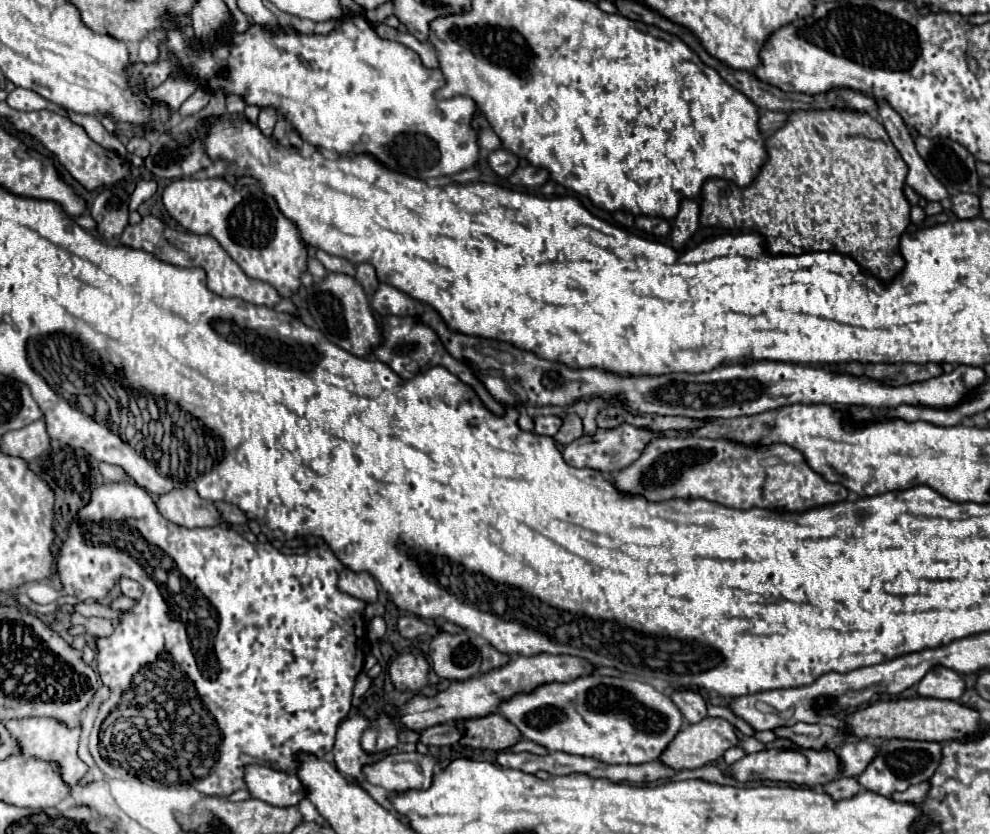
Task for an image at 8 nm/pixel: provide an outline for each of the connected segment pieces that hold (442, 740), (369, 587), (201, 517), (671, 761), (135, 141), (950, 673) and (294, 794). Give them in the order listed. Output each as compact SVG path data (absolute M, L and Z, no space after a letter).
M441 723L441 725L433 725L433 727L423 729L419 733L419 743L427 745L427 747L429 745L441 747L441 745L453 745L453 743L457 743L459 737L461 737L461 733L453 725Z
M345 567L343 573L339 575L339 589L343 589L351 597L357 597L365 603L377 601L377 583L375 583L373 575L367 571L355 573Z
M171 489L155 501L159 513L183 527L213 527L223 523L217 507L197 495L195 489Z
M705 717L701 719L699 723L689 723L685 725L677 735L675 739L665 747L665 751L659 755L659 761L669 767L669 769L697 769L697 767L703 767L707 763L713 763L717 761L719 757L723 757L723 753L729 749L729 747L735 747L737 745L737 735L735 735L735 727L721 719L721 717Z
M133 137L127 143L127 151L133 153L133 155L139 155L139 157L147 157L147 153L149 153L149 141L145 137Z
M937 665L917 683L917 691L921 697L959 701L965 691L965 681L953 669Z
M245 765L243 777L251 797L275 807L297 805L305 797L305 789L295 773L275 771L265 765Z

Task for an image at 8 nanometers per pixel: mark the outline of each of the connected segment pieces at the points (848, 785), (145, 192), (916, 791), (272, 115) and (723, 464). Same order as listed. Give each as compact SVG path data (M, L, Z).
M839 777L837 781L831 781L831 783L823 785L823 791L833 801L841 801L841 799L847 799L847 797L855 797L861 791L861 785L851 777Z
M141 179L141 181L137 181L135 191L133 191L133 197L129 200L129 210L137 210L137 207L143 201L147 201L155 193L155 189L157 189L157 183L153 179Z
M921 783L921 785L911 785L911 789L903 791L903 793L893 793L889 795L893 801L923 801L927 793L927 783Z
M271 107L263 108L263 111L259 113L259 121L257 121L257 127L261 129L263 135L272 135L278 117L275 109Z
M661 437L653 439L645 453L627 469L619 471L615 477L611 477L615 487L619 491L631 493L631 495L643 495L649 501L667 501L671 497L679 499L709 499L719 501L721 505L735 507L735 509L751 509L751 507L763 507L763 509L813 509L815 505L833 505L839 501L845 501L849 491L843 485L829 483L823 479L823 475L815 473L805 457L783 443L775 443L769 447L747 447L739 445L735 441L727 439L699 439L699 437Z

